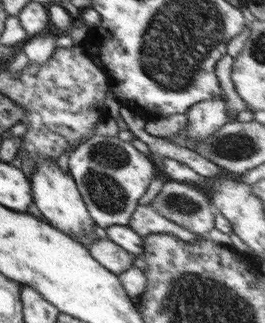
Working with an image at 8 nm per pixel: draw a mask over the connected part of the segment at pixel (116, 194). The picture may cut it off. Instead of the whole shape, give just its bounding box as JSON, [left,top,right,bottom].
[69,135,159,229]

